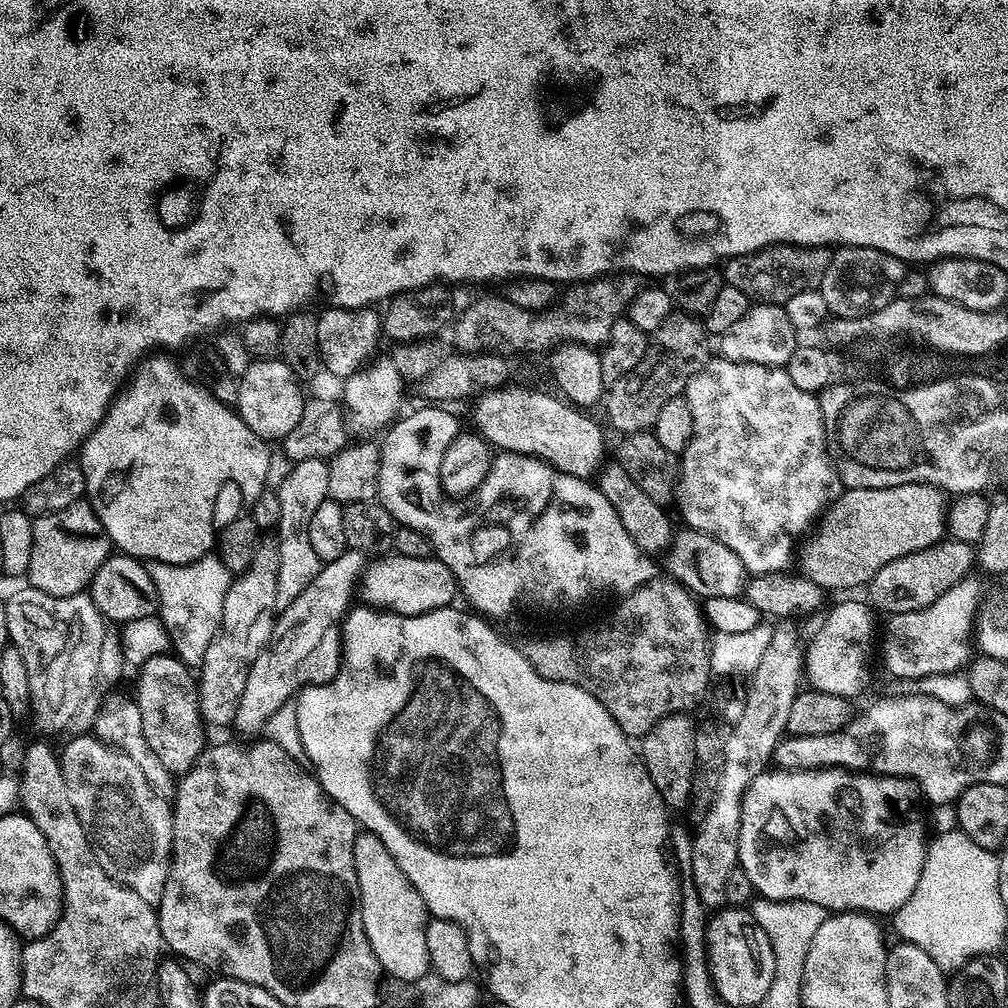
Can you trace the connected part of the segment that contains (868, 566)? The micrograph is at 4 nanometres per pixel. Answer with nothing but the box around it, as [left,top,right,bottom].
[799,484,945,590]

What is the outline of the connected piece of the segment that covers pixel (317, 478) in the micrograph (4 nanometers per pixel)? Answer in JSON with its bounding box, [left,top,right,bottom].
[274,458,328,610]

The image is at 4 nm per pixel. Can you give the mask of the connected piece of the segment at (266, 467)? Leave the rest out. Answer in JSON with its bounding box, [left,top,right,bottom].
[78,354,272,564]

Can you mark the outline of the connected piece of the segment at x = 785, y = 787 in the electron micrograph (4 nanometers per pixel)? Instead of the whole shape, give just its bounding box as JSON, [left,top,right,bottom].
[738,768,929,914]

